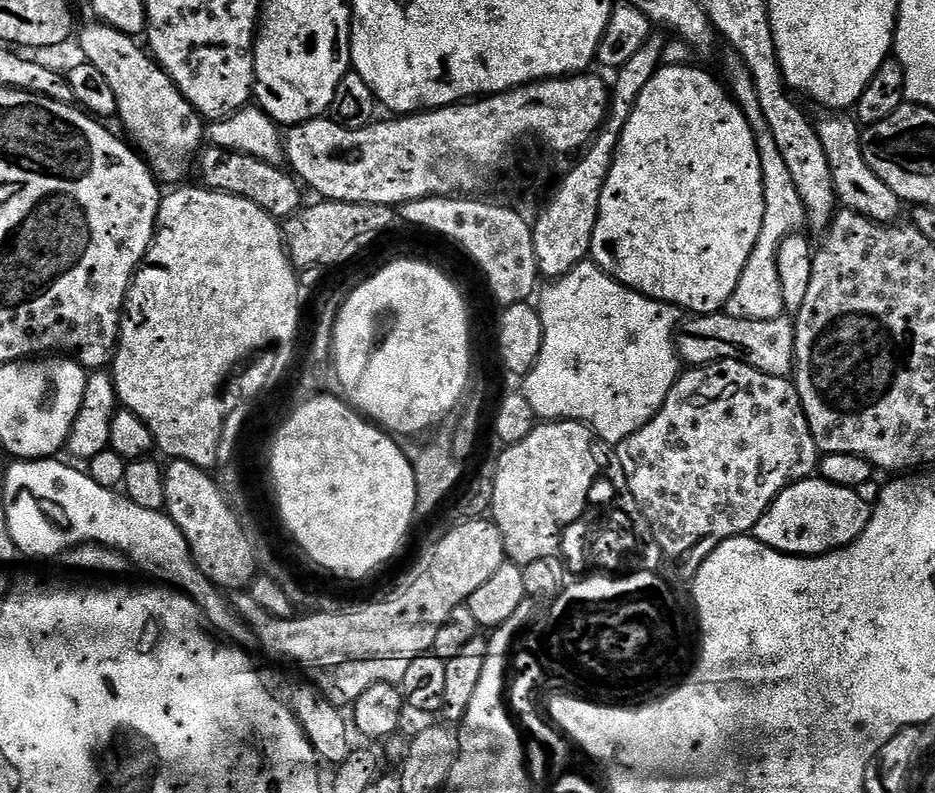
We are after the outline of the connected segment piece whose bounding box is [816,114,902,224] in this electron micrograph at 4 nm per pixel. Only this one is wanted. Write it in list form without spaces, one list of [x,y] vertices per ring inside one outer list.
[[[828,114],[825,116],[828,117],[816,124],[816,133],[822,142],[822,150],[826,154],[826,162],[830,162],[830,174],[834,182],[837,201],[847,211],[862,214],[879,224],[896,224],[899,221],[902,202],[898,198],[898,194],[894,194],[894,190],[890,190],[890,186],[886,186],[886,182],[882,182],[882,178],[878,178],[878,174],[874,174],[874,170],[870,170],[870,166],[862,154],[862,146],[860,145],[861,125],[848,114]]]

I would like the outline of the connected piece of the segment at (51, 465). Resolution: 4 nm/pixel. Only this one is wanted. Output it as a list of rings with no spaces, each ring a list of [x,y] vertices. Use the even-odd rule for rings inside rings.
[[[20,460],[17,464],[9,466],[8,473],[4,476],[2,507],[6,510],[6,522],[12,540],[16,543],[17,553],[24,555],[25,552],[28,556],[56,556],[59,552],[64,554],[89,542],[96,546],[111,548],[131,561],[135,567],[137,564],[142,571],[149,572],[153,576],[149,576],[153,581],[171,586],[175,591],[190,597],[200,607],[205,621],[221,637],[240,646],[253,643],[252,629],[240,619],[231,599],[213,580],[202,574],[182,530],[178,530],[176,523],[167,514],[163,511],[146,510],[146,506],[138,506],[119,491],[98,486],[98,482],[94,482],[87,471],[80,469],[79,472],[78,469],[71,468],[76,466],[68,464],[59,464],[56,460]]]

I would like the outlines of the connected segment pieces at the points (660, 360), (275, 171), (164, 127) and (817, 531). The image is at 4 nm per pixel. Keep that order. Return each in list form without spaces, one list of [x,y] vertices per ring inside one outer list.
[[[594,262],[575,264],[566,275],[553,279],[549,284],[552,284],[549,288],[541,287],[538,292],[538,300],[540,296],[538,311],[544,331],[544,341],[542,342],[542,354],[538,358],[538,362],[522,380],[522,384],[524,384],[522,385],[522,391],[526,402],[530,402],[534,414],[541,421],[578,420],[582,424],[587,424],[605,445],[608,443],[612,444],[611,446],[619,446],[624,443],[627,436],[642,430],[642,426],[646,426],[646,422],[650,422],[660,413],[670,390],[675,386],[678,377],[681,375],[682,361],[676,347],[676,337],[678,335],[676,315],[678,315],[678,309],[674,304],[664,304],[660,300],[652,300],[649,296],[644,296],[632,288],[627,288],[625,284],[619,284],[613,276],[601,270]]]
[[[215,146],[205,147],[199,153],[198,168],[199,164],[200,176],[204,179],[201,180],[203,187],[215,188],[217,192],[229,192],[238,198],[246,198],[277,218],[295,216],[305,203],[304,196],[300,193],[301,181],[281,165],[259,160],[245,152],[227,152],[225,148]]]
[[[103,22],[91,23],[86,25],[81,32],[79,29],[78,32],[80,52],[84,55],[81,57],[87,63],[93,64],[107,79],[109,86],[114,89],[116,116],[118,120],[124,123],[125,130],[132,135],[133,141],[131,140],[131,143],[139,149],[144,159],[148,161],[153,173],[165,185],[167,185],[166,183],[172,184],[168,186],[179,185],[183,181],[180,179],[187,174],[188,167],[191,164],[193,167],[194,157],[201,151],[202,145],[205,143],[206,121],[204,117],[196,113],[194,106],[190,106],[190,102],[186,102],[186,98],[178,90],[176,83],[164,73],[163,68],[156,63],[155,59],[143,47],[140,49],[136,45],[139,43],[133,37],[114,30],[109,24]]]
[[[797,480],[783,488],[762,518],[758,518],[755,539],[787,556],[826,556],[837,548],[854,543],[866,530],[872,518],[872,508],[860,495],[855,488],[843,488],[828,480]]]

